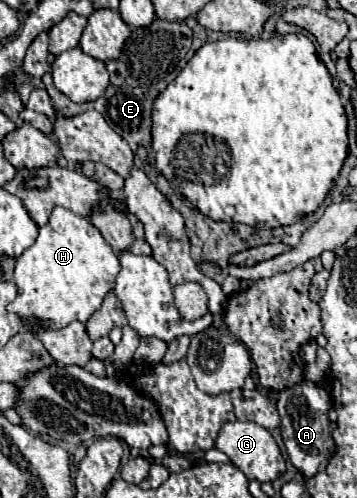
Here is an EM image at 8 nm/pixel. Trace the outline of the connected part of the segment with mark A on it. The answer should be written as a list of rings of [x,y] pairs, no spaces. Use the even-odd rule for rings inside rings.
[[[307,379],[279,393],[277,411],[281,417],[281,437],[283,437],[283,443],[285,443],[285,449],[293,467],[305,479],[317,475],[319,471],[325,471],[329,459],[333,457],[335,445],[331,437],[331,423],[327,419],[329,407],[331,407],[329,393],[321,385]]]

